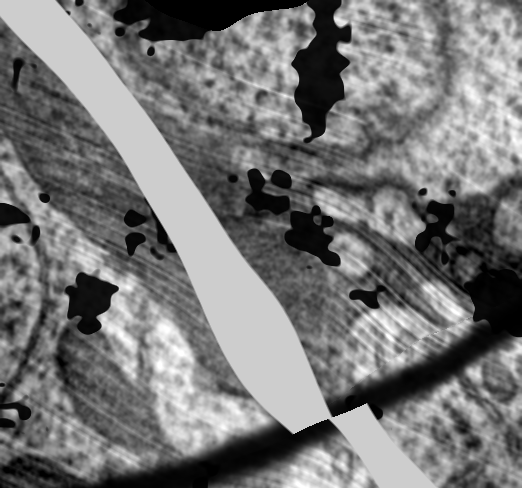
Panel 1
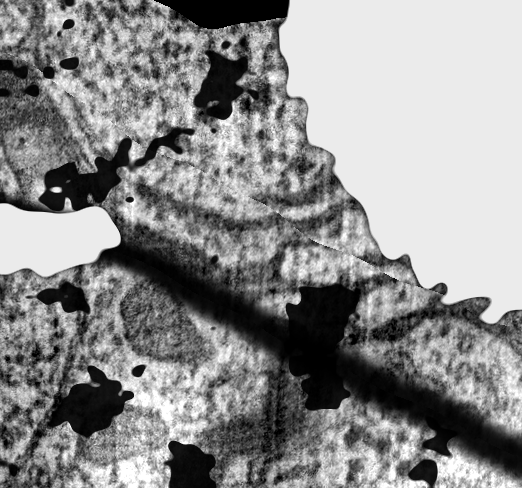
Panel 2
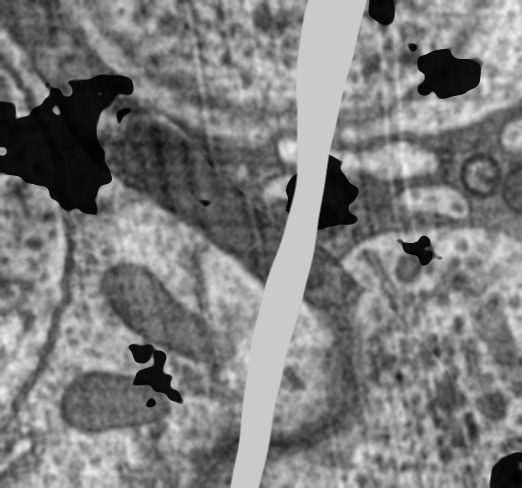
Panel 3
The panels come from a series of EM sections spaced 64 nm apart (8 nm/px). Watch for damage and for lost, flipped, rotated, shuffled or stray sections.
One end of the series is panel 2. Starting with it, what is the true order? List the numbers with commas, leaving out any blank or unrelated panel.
2, 3, 1

